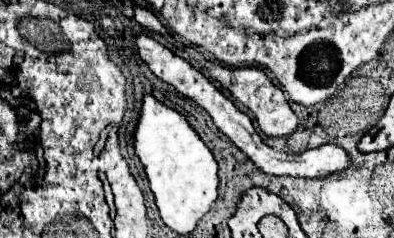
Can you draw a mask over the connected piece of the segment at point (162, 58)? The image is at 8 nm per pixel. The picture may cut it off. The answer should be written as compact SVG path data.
M139 35L135 43L137 43L137 51L139 51L141 61L143 61L161 81L173 85L181 95L193 99L199 107L203 107L203 109L213 117L217 129L219 129L223 135L227 135L227 137L255 163L255 167L261 169L263 173L267 173L267 175L277 175L277 177L289 175L289 177L315 179L315 177L327 177L327 175L331 175L331 173L335 173L335 171L347 169L349 157L347 157L345 149L341 149L341 147L337 147L337 145L321 145L321 147L317 147L317 149L307 149L307 151L303 151L303 153L281 153L281 151L275 151L275 149L267 147L267 145L261 141L261 137L257 135L257 131L253 129L251 119L249 119L245 113L241 113L221 91L217 91L201 71L197 71L197 69L191 67L185 59L173 55L169 49L165 49L161 43L157 43L155 39L151 39L151 37L147 37L147 35Z

